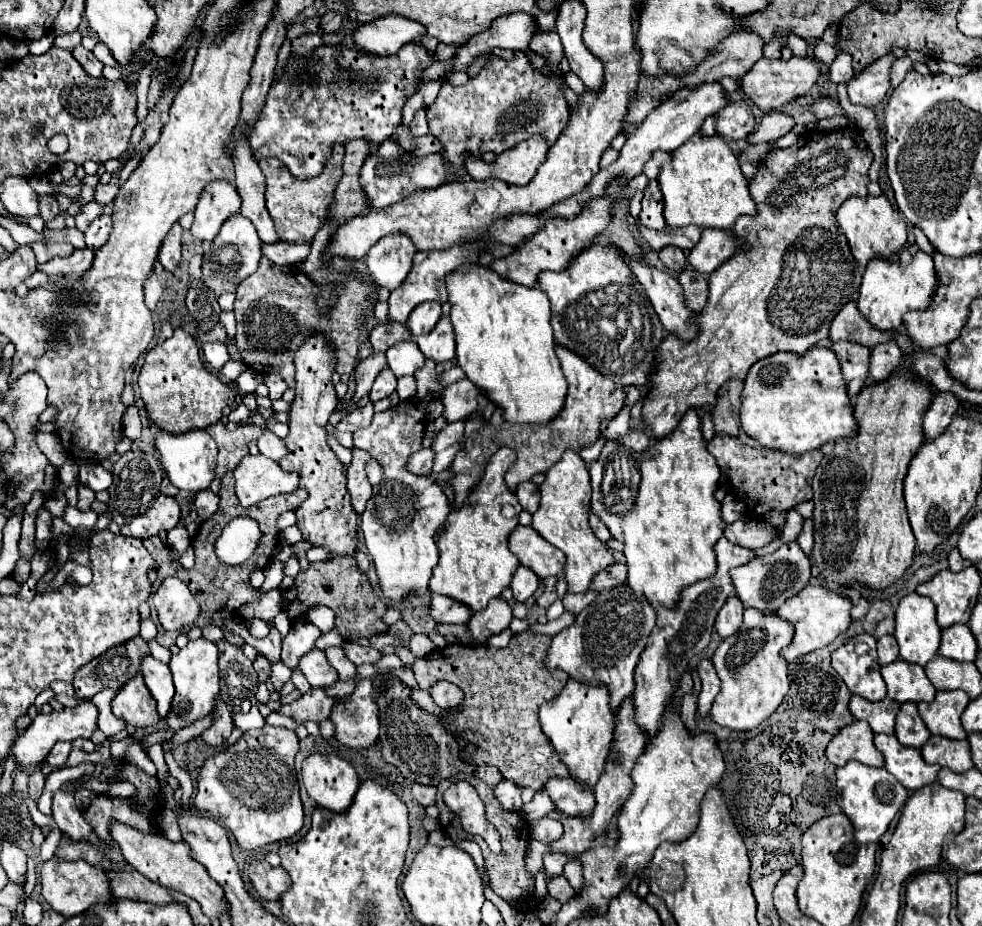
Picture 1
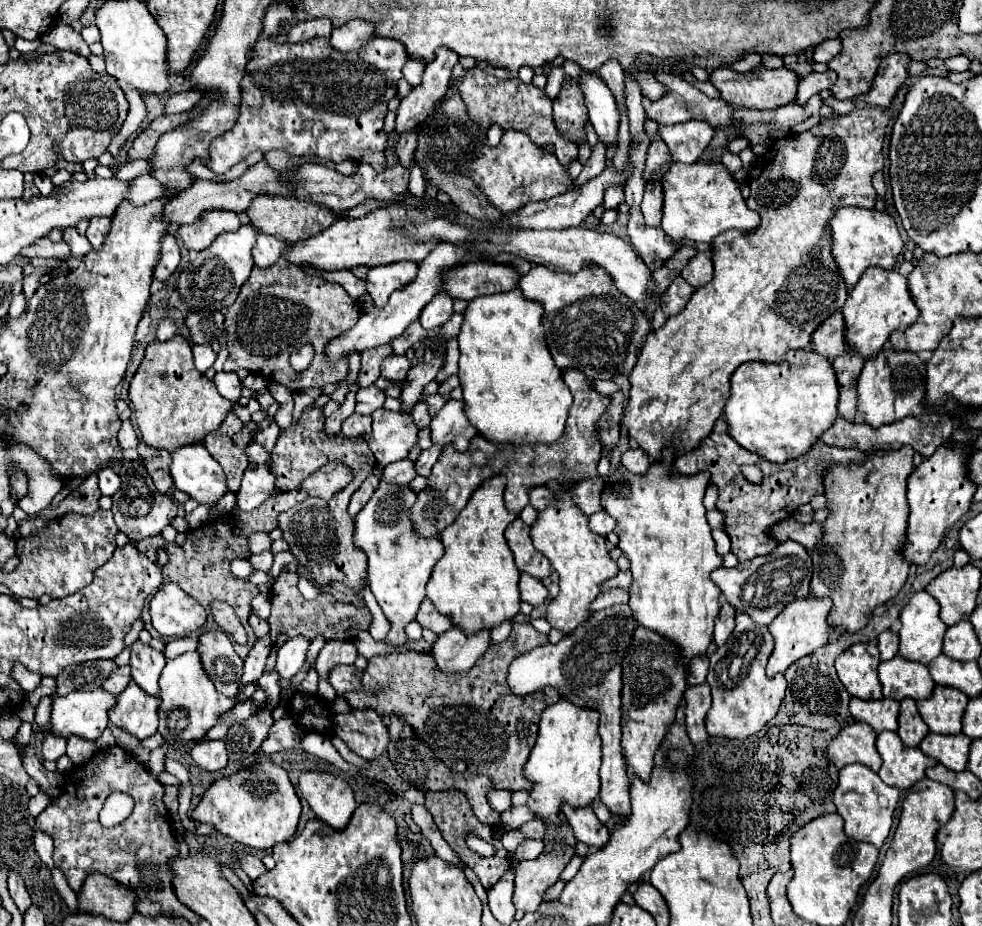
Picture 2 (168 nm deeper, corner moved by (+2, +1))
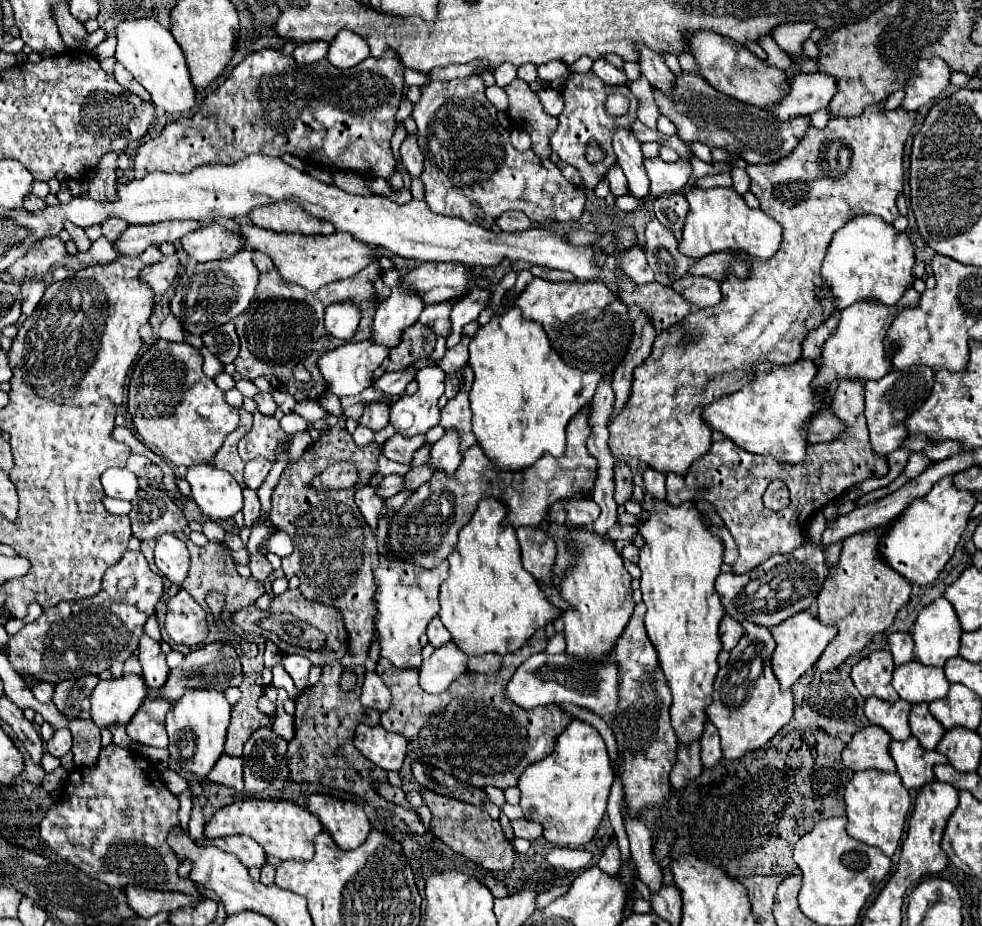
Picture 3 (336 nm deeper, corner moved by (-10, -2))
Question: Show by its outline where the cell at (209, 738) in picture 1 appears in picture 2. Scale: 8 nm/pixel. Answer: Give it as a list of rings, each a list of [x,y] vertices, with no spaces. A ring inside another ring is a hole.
[[[200,741],[192,747],[190,751],[194,763],[206,771],[216,771],[226,767],[228,757],[226,757],[226,745],[224,741]]]

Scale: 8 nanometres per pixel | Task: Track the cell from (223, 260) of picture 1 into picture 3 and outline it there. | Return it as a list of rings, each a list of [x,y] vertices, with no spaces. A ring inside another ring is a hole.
[[[240,250],[236,256],[226,260],[194,264],[180,276],[176,294],[170,302],[170,312],[182,322],[186,332],[202,336],[208,330],[218,328],[242,314],[254,298],[256,284],[258,270],[252,264],[252,250]]]

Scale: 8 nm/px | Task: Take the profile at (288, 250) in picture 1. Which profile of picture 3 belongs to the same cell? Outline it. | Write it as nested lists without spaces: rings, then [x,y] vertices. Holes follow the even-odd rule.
[[[254,252],[252,260],[254,260],[254,266],[258,268],[258,272],[270,272],[274,268],[272,260],[266,254],[262,254],[262,252]]]

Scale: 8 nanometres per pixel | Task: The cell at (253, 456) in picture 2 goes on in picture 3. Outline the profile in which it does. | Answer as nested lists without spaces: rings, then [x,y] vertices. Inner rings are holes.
[[[256,458],[256,460],[246,462],[246,468],[244,468],[244,484],[246,484],[246,488],[258,490],[270,468],[272,468],[272,462],[268,462],[266,458]]]

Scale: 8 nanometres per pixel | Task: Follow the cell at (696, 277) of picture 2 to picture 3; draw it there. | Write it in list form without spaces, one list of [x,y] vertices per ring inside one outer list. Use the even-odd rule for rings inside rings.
[[[686,274],[686,282],[674,282],[672,288],[696,308],[716,306],[720,302],[720,284],[706,276],[690,276]]]

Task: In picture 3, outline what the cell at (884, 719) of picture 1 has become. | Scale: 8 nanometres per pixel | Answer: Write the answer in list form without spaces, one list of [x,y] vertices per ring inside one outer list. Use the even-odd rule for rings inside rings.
[[[868,698],[864,712],[870,724],[884,728],[894,740],[908,740],[910,738],[910,726],[908,726],[910,708],[912,706],[904,700],[898,700],[892,704],[892,702],[882,702],[878,698]]]

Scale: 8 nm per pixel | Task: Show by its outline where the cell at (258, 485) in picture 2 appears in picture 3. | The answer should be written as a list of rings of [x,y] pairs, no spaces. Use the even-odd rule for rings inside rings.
[[[244,488],[244,526],[252,526],[256,522],[256,518],[260,516],[260,500],[256,490],[248,490]]]

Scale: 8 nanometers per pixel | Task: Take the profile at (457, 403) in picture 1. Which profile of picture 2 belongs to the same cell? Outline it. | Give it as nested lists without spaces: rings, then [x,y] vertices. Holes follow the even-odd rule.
[[[448,399],[430,423],[432,441],[442,445],[454,443],[456,451],[466,451],[470,441],[464,437],[464,431],[468,425],[470,421],[464,417],[464,399]]]

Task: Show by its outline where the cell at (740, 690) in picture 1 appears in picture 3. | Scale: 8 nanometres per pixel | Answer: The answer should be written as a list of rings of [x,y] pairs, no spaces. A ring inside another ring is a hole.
[[[746,620],[742,626],[748,634],[742,636],[738,646],[730,652],[728,666],[718,670],[714,680],[714,700],[706,708],[706,716],[718,728],[722,752],[728,760],[736,760],[770,742],[776,732],[790,722],[794,712],[792,692],[780,690],[780,684],[770,668],[770,656],[776,648],[770,630]]]

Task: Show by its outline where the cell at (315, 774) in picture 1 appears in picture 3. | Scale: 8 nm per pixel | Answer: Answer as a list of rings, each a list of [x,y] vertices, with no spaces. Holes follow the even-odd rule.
[[[312,794],[306,806],[314,816],[318,816],[326,832],[342,850],[358,848],[372,830],[362,806],[354,802],[342,802],[332,796]]]

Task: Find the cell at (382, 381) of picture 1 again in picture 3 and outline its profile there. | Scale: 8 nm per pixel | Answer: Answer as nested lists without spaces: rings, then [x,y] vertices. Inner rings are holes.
[[[370,404],[364,408],[364,414],[360,418],[360,424],[366,428],[372,428],[374,432],[388,426],[388,406],[386,404]]]

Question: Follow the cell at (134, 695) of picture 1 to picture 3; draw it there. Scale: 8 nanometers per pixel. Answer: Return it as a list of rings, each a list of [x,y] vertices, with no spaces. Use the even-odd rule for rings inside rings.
[[[146,698],[142,708],[136,712],[136,716],[128,722],[126,732],[128,736],[144,746],[154,746],[154,748],[166,748],[168,746],[168,736],[164,732],[164,716],[172,708],[162,698]]]

